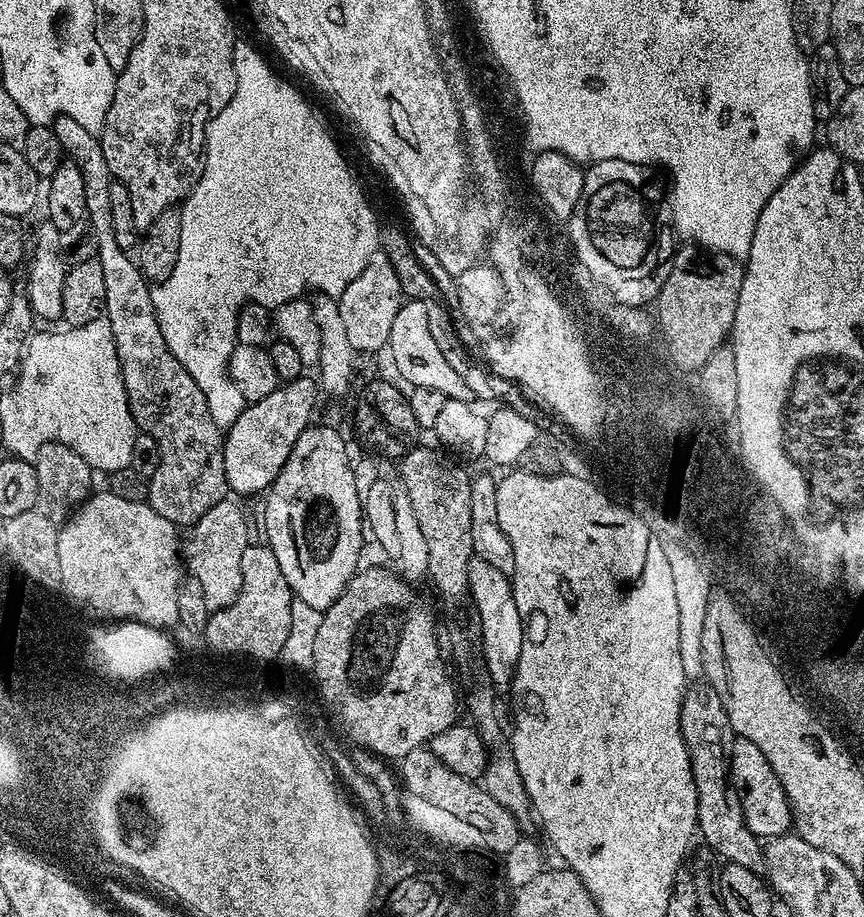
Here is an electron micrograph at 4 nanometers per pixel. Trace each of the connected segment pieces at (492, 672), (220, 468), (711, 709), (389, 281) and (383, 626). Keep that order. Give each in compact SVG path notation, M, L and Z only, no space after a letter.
M473 555L468 575L468 593L471 601L476 602L474 616L480 621L483 671L497 689L507 689L516 673L524 641L524 627L518 614L518 606L514 603L511 579L481 556Z
M58 116L52 121L52 135L64 148L64 156L71 158L82 170L86 186L86 217L90 232L97 236L98 259L106 281L104 315L110 322L116 353L125 382L126 398L137 429L154 438L160 447L158 470L148 481L147 504L162 518L177 526L198 522L206 510L218 506L229 495L226 466L224 465L225 433L210 418L206 394L194 382L192 375L178 362L166 346L152 305L150 281L140 273L140 265L115 241L114 222L111 220L110 192L114 177L102 154L100 137L95 132L78 126L74 118Z
M707 682L693 683L685 691L680 725L682 726L682 738L686 742L686 750L690 754L690 766L694 774L694 790L698 794L696 826L699 839L704 839L701 841L711 848L721 861L759 869L764 863L764 849L761 841L746 826L742 806L738 802L736 792L732 789L732 781L728 775L728 759L732 753L732 741L734 739L730 718L726 718L726 710L722 710L722 702L718 698L718 694Z
M383 254L373 256L366 270L362 270L362 274L358 274L358 278L354 278L354 282L350 282L350 286L346 286L338 298L342 322L346 325L350 346L354 346L356 353L376 352L388 344L394 330L394 318L398 318L398 310L405 299L394 266Z
M361 567L340 597L323 611L316 636L316 667L328 700L343 710L359 746L385 761L398 762L410 750L425 747L434 734L442 734L457 723L456 711L461 711L462 700L456 697L449 665L446 660L444 665L440 657L436 620L427 602L409 581L392 572L388 568Z

